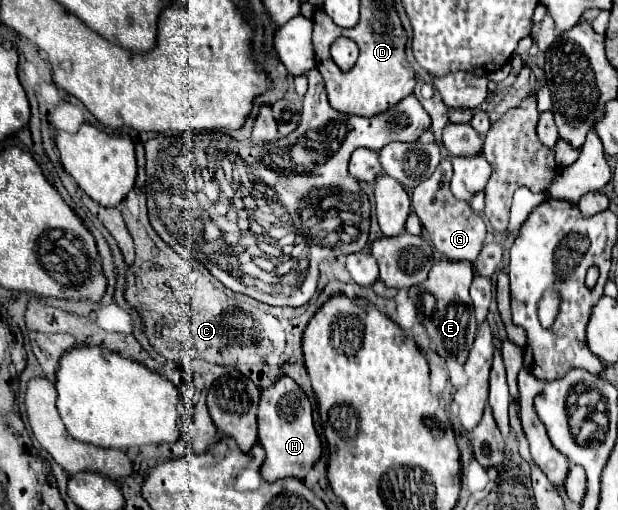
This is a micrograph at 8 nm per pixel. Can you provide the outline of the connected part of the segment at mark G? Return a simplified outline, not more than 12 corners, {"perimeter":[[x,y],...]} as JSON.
{"perimeter":[[452,164],[412,190],[434,250],[474,262],[486,224],[450,192]]}

